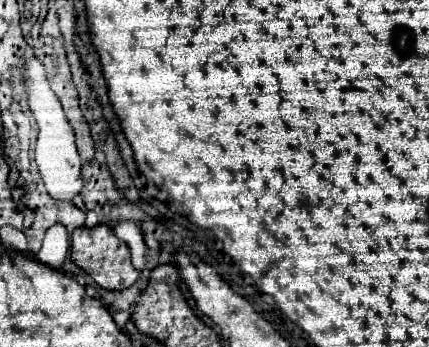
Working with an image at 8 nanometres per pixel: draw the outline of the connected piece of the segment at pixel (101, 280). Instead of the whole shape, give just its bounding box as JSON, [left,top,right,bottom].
[71,225,139,291]

